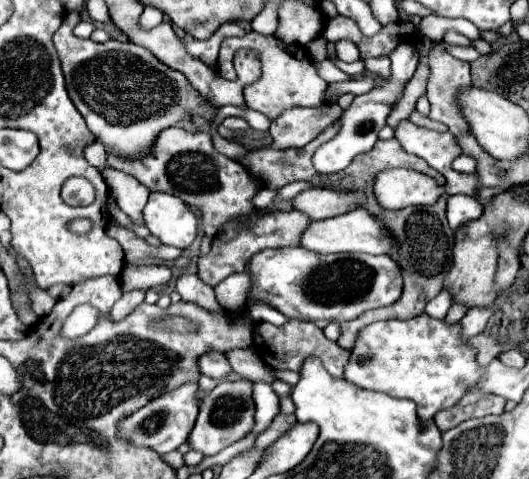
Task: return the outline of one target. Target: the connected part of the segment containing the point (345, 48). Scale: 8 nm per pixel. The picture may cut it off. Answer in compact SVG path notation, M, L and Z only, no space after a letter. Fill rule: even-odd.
M339 40L335 42L337 46L337 58L343 62L355 62L359 60L359 50L355 48L355 44L351 44L351 40Z

